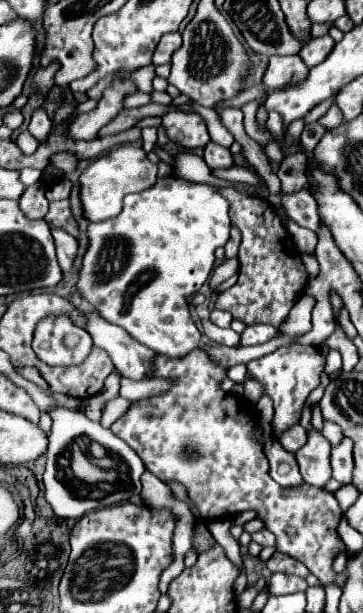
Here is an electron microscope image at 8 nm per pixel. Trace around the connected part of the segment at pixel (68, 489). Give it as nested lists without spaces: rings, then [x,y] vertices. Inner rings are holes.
[[[55,407],[49,415],[53,419],[53,427],[51,427],[51,435],[49,435],[47,467],[45,467],[43,483],[45,483],[45,499],[49,501],[49,505],[53,507],[57,517],[81,519],[89,511],[97,511],[103,505],[115,505],[115,503],[129,501],[133,495],[141,493],[139,479],[145,471],[145,465],[139,459],[139,455],[125,441],[121,441],[119,437],[115,437],[111,433],[111,429],[105,429],[105,427],[101,427],[101,423],[87,419],[85,413],[81,413],[81,411],[71,411],[65,407]],[[77,437],[79,439],[89,437],[91,441],[97,441],[107,449],[107,457],[111,457],[115,461],[115,477],[111,481],[99,481],[99,483],[91,485],[73,475],[73,471],[69,469],[69,453],[71,453],[73,445],[77,445]]]

